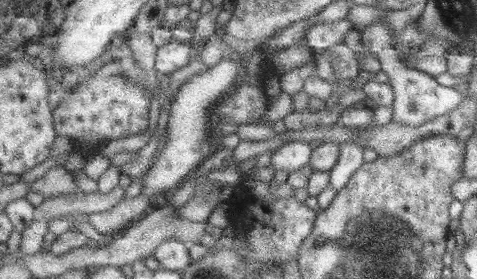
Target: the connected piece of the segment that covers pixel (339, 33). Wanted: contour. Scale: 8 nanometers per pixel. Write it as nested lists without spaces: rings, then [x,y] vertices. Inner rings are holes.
[[[347,17],[339,22],[316,24],[307,29],[305,40],[313,52],[319,54],[337,44],[345,44],[345,36],[354,28]]]

